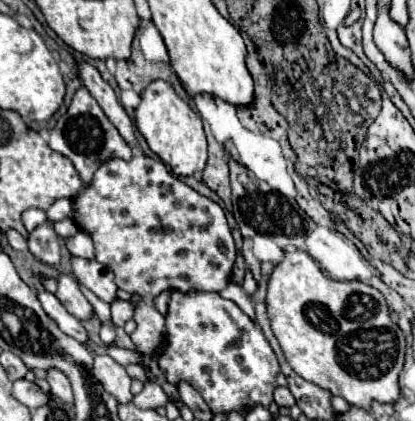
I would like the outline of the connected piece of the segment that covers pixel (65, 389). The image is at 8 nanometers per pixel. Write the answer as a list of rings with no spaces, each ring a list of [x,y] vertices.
[[[49,368],[47,370],[47,382],[51,386],[51,394],[55,394],[59,400],[63,400],[67,404],[73,404],[71,384],[63,372],[59,372],[57,368]]]

